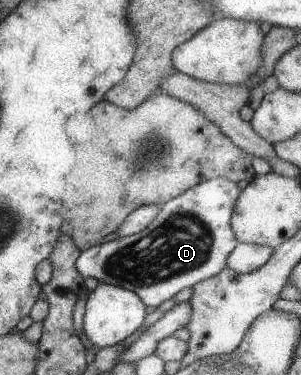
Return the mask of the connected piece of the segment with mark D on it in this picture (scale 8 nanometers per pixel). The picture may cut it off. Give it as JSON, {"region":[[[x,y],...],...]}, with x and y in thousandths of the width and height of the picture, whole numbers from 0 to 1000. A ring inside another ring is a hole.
{"region":[[[698,475],[664,485],[615,515],[528,544],[528,565],[462,619],[342,651],[302,653],[276,667],[269,683],[256,688],[262,731],[279,741],[316,741],[326,752],[445,776],[482,813],[522,821],[542,800],[581,789],[605,768],[654,760],[661,749],[751,715],[754,685],[794,648],[777,613],[767,613],[764,584],[794,515],[784,491],[744,475]]]}

